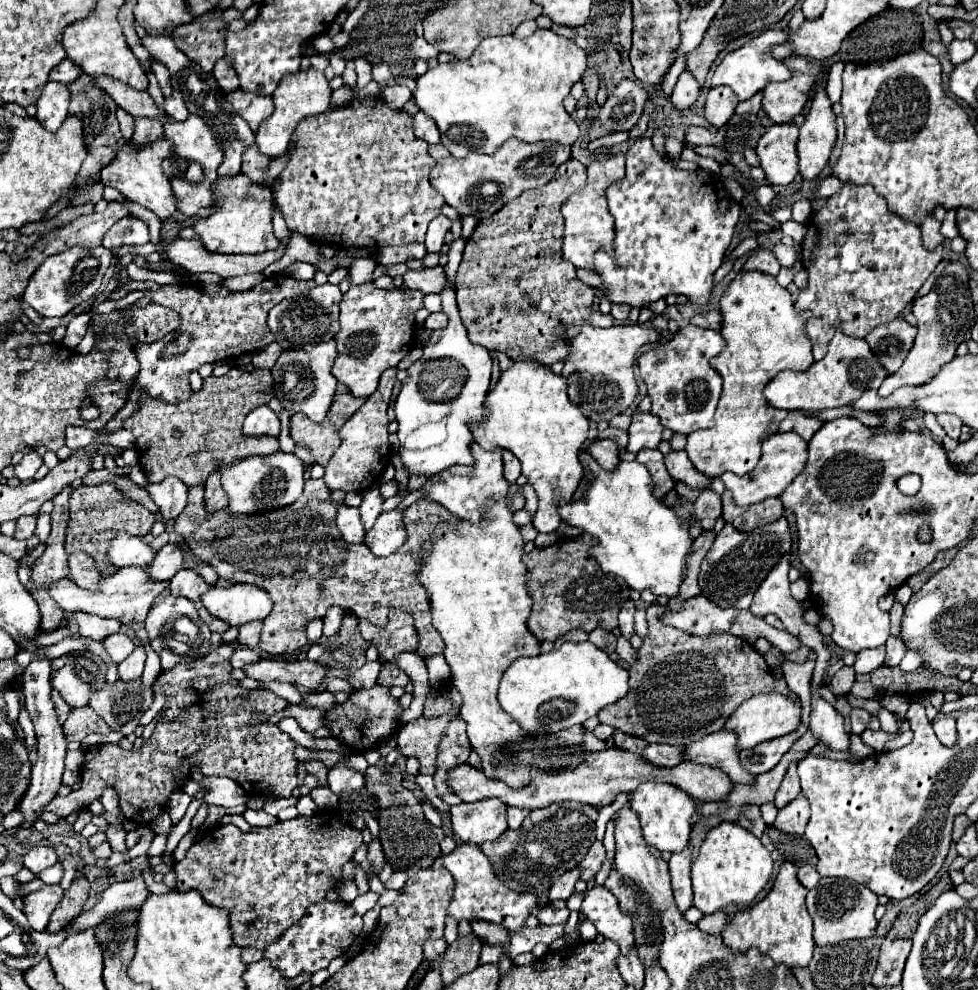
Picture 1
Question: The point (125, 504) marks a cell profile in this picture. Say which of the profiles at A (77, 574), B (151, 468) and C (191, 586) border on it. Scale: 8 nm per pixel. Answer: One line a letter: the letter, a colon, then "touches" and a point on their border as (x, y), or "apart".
A: touches (90, 557)
B: apart
C: apart

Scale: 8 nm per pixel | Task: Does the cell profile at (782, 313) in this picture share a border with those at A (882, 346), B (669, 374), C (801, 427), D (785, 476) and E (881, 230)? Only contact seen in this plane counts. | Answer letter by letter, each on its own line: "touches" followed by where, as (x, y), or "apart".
A: apart
B: touches (721, 385)
C: touches (780, 421)
D: touches (757, 461)
E: touches (803, 328)

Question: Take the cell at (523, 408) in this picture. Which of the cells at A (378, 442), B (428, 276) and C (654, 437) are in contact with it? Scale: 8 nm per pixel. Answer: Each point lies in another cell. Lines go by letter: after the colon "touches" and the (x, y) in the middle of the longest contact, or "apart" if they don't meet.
A: apart
B: apart
C: apart

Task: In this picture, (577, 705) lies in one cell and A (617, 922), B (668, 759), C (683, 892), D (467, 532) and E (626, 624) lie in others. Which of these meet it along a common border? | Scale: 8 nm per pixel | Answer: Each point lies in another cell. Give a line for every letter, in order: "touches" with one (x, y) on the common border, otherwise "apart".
A: apart
B: apart
C: apart
D: touches (512, 717)
E: apart

